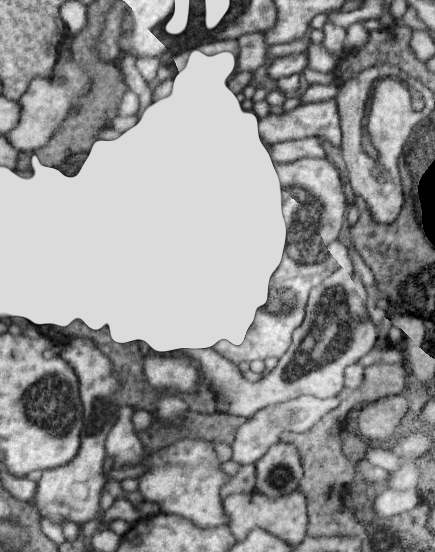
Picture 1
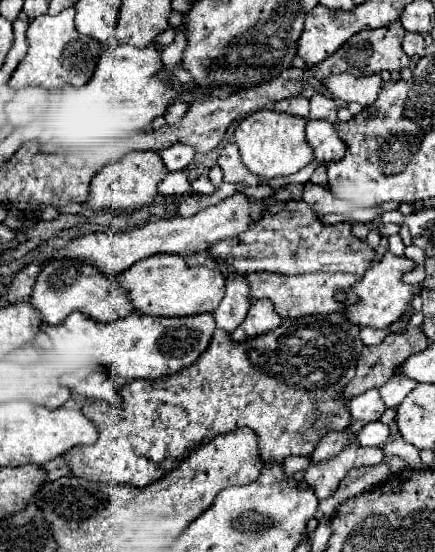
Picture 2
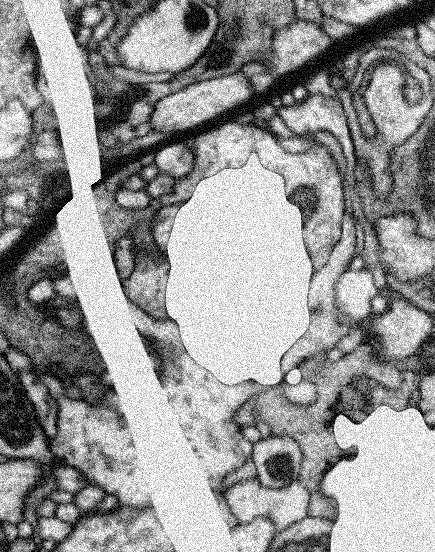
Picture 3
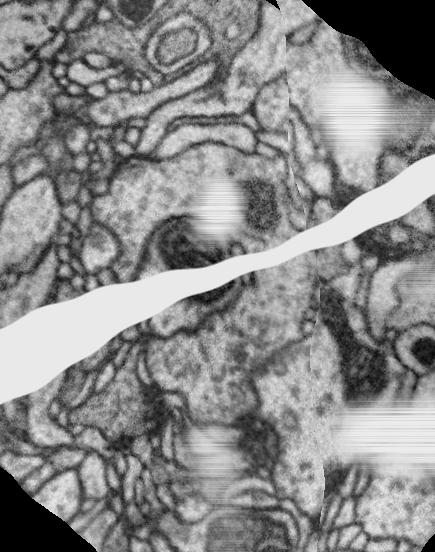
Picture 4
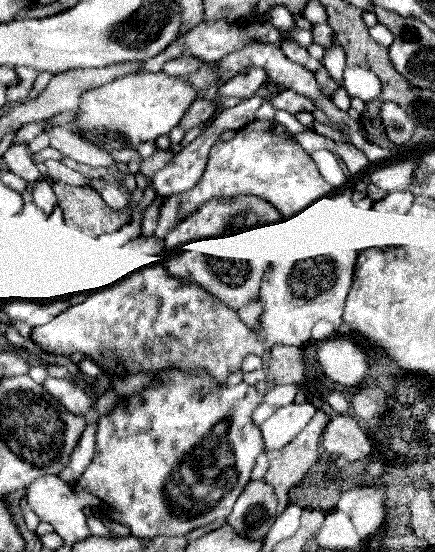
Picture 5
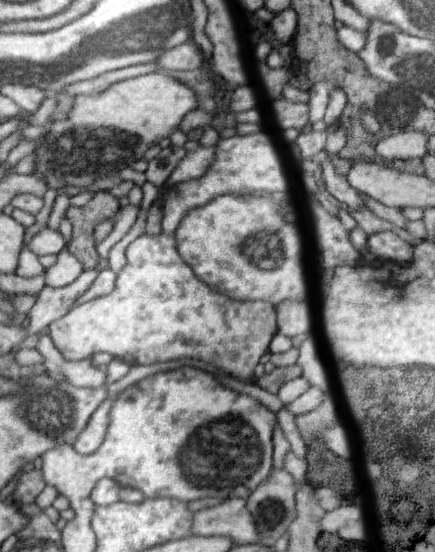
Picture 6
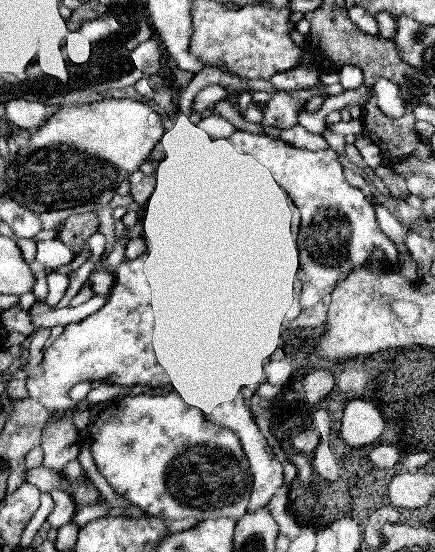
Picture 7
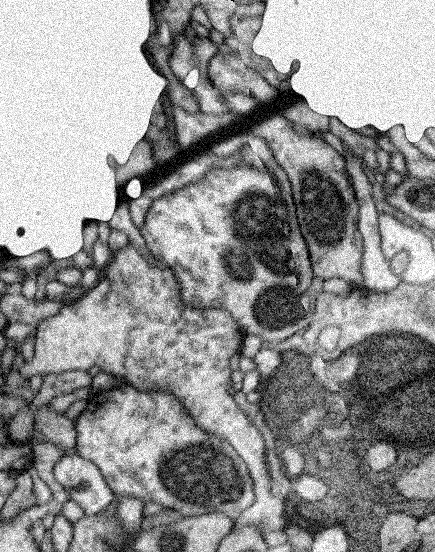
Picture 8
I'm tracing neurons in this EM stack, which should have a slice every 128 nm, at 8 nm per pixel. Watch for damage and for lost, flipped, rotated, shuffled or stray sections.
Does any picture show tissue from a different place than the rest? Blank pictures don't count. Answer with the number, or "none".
2

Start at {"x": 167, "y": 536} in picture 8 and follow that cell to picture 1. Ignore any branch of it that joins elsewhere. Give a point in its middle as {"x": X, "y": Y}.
{"x": 286, "y": 517}

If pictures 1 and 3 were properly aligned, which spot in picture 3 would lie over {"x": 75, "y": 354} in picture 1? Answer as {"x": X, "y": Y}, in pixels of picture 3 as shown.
{"x": 18, "y": 335}

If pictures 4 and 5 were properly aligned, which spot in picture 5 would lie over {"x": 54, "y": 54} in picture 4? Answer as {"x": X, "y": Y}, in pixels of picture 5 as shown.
{"x": 328, "y": 4}

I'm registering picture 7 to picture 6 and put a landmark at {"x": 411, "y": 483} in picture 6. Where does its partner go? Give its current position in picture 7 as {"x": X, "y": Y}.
{"x": 429, "y": 462}

